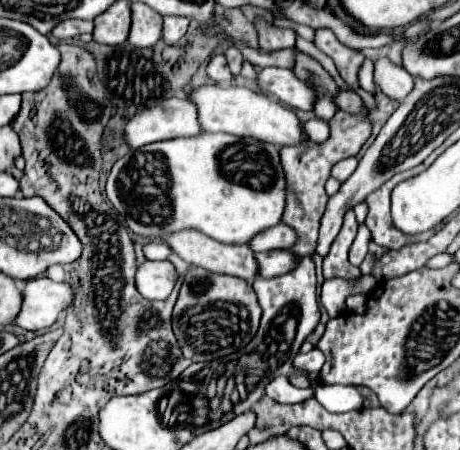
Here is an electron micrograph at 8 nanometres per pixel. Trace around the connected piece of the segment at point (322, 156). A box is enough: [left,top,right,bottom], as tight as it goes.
[279,106,371,256]

